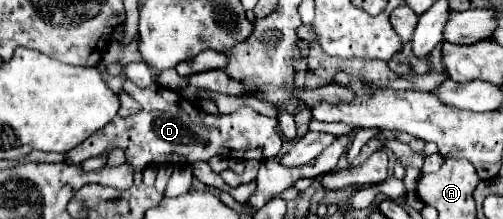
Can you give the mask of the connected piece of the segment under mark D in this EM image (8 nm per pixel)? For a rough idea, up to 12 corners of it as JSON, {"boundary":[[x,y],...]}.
{"boundary":[[100,74],[140,104],[64,154],[66,164],[120,148],[134,172],[216,154],[270,160],[276,118],[252,108],[208,114],[158,84]]}

